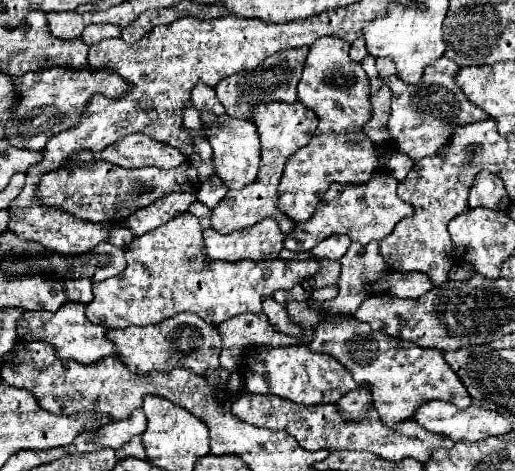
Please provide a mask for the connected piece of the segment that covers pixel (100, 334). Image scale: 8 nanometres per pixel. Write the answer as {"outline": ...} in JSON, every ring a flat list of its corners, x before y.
{"outline":[[64,303,60,311,56,313,28,313,24,311,16,323,16,333,24,341,46,341,56,349,56,355,60,359,76,359,80,363,92,363,100,361,102,357,108,357,114,353,114,345,106,339,106,329,100,325,94,325,84,317,86,305,84,303]]}

